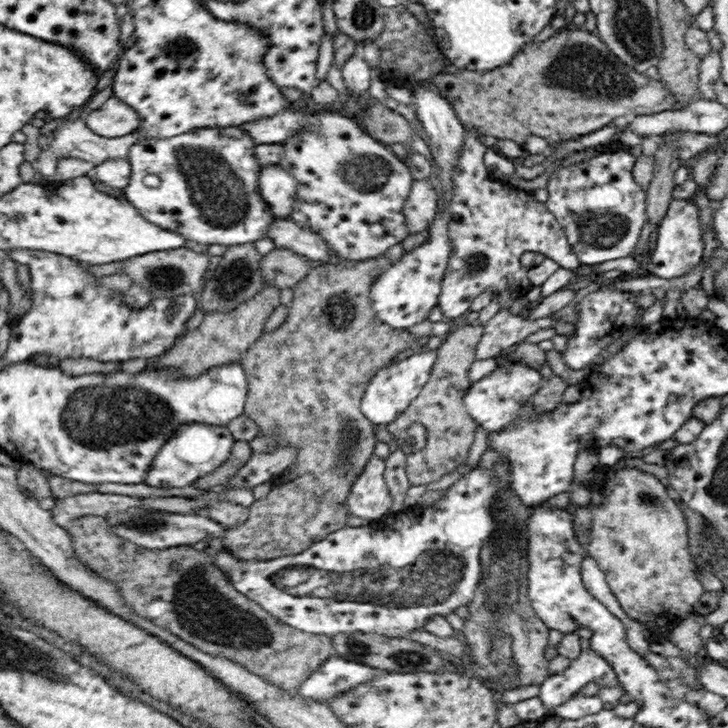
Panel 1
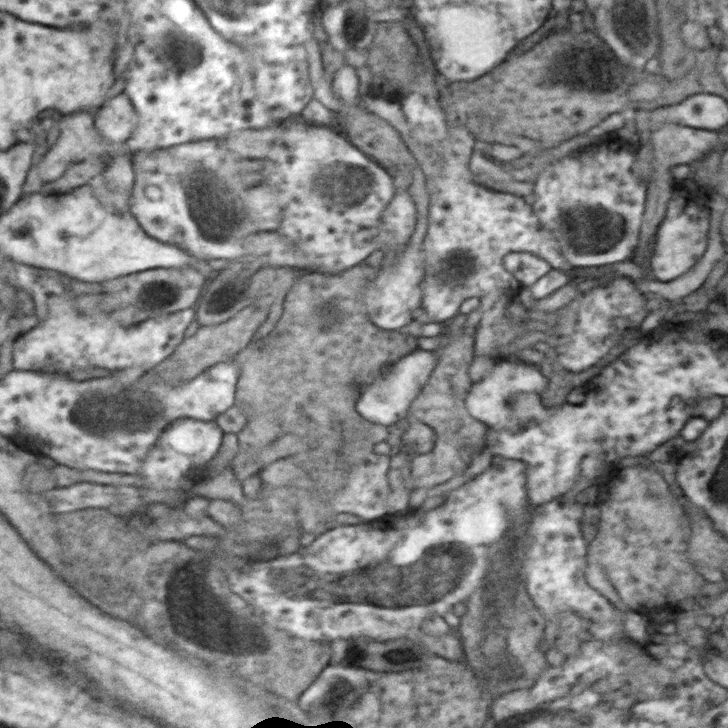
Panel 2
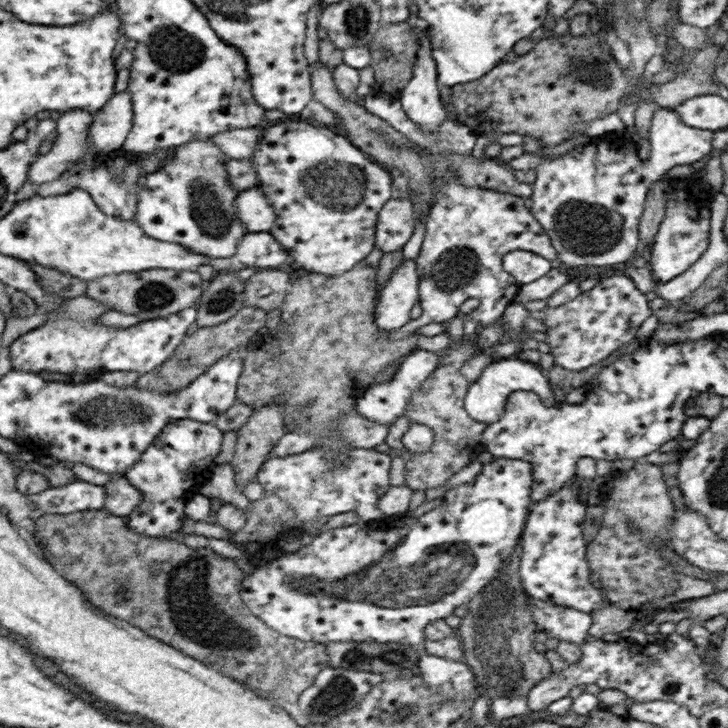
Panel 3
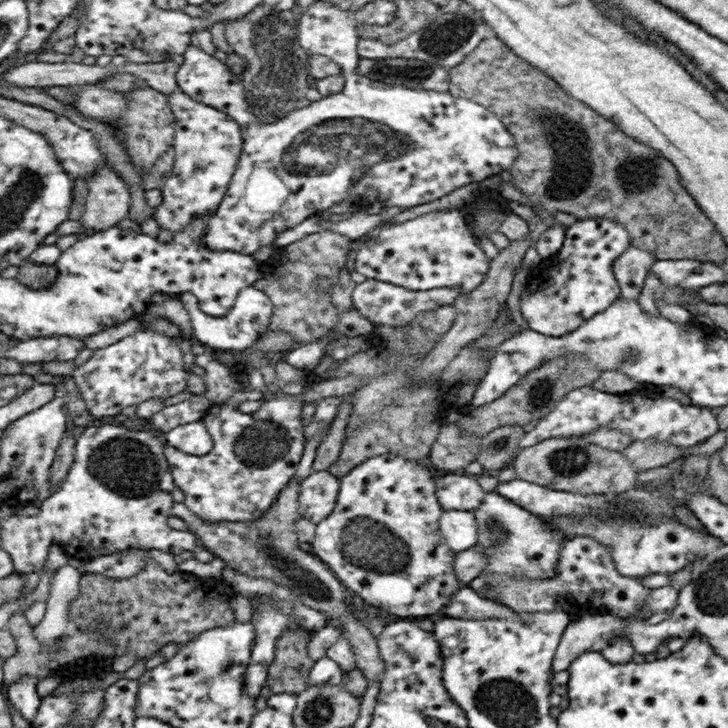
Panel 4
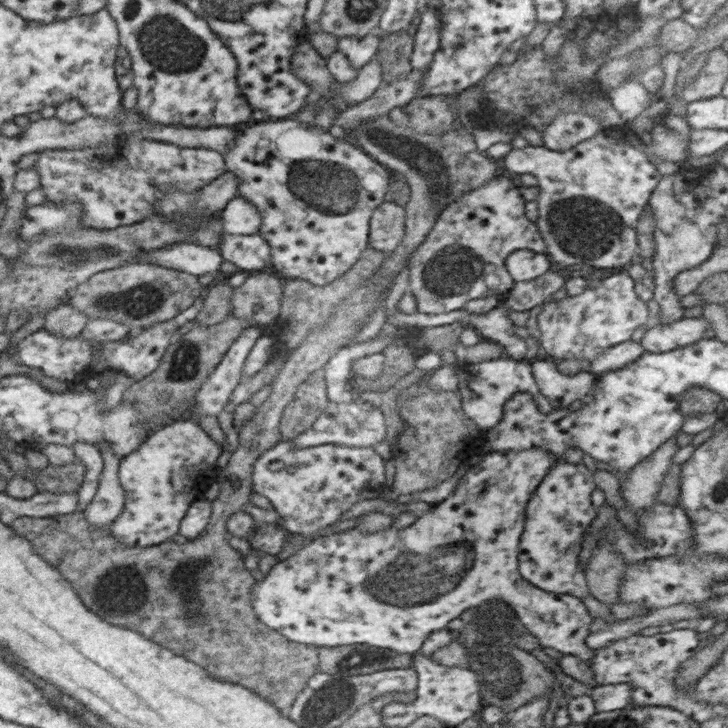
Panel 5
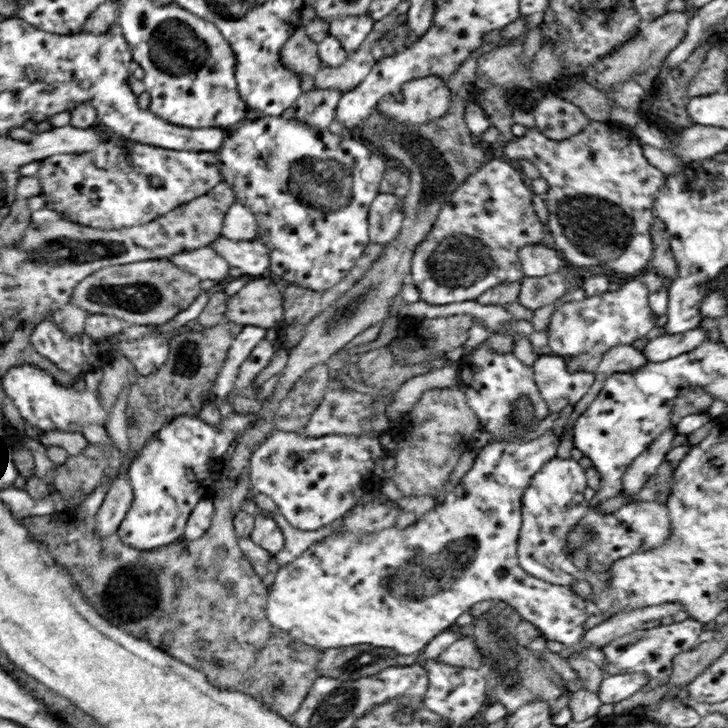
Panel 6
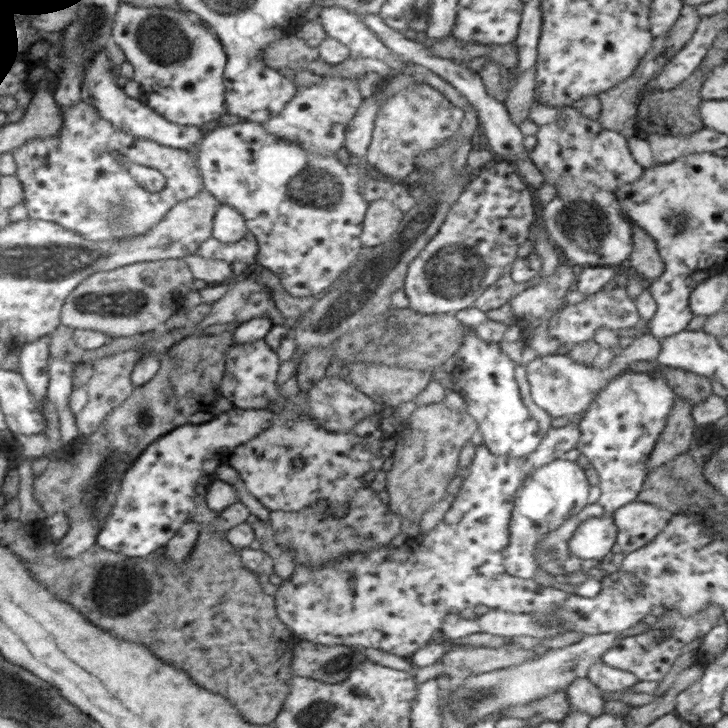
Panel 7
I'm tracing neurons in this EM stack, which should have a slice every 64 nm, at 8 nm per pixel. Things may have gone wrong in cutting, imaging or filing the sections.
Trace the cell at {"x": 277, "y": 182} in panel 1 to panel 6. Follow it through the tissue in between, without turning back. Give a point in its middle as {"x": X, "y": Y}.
{"x": 240, "y": 224}

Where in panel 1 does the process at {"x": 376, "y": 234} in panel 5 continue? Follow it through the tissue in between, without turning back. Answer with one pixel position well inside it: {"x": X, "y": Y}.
{"x": 421, "y": 209}

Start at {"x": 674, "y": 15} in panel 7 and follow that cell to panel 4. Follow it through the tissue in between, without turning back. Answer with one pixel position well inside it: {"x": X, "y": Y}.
{"x": 22, "y": 694}

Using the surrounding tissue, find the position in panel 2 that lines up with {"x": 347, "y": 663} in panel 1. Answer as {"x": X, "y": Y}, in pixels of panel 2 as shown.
{"x": 347, "y": 666}

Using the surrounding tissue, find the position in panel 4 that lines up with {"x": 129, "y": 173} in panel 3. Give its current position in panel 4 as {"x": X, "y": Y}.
{"x": 569, "y": 587}

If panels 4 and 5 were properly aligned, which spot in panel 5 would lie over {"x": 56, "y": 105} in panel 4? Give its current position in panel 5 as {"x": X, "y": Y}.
{"x": 706, "y": 575}

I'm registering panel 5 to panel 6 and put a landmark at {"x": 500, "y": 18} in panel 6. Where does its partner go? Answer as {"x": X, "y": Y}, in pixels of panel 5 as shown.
{"x": 513, "y": 34}

